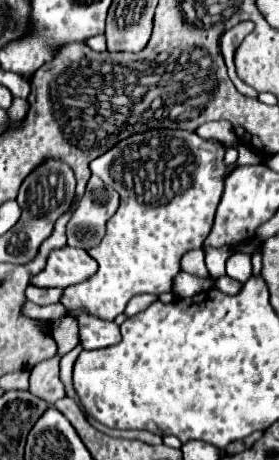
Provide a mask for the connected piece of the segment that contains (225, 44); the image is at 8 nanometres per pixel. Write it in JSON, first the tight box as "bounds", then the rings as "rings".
{"bounds":[221,22,257,96],"rings":[[[239,22],[235,28],[227,30],[227,32],[223,34],[223,38],[221,38],[221,50],[223,50],[225,64],[227,64],[227,68],[229,68],[229,78],[233,80],[235,88],[237,88],[241,94],[253,94],[253,96],[257,96],[255,88],[243,84],[243,80],[239,80],[239,76],[237,76],[237,72],[235,72],[235,64],[233,64],[233,56],[235,56],[237,46],[243,42],[243,38],[245,38],[249,32],[253,32],[253,28],[255,28],[253,22]]]}

